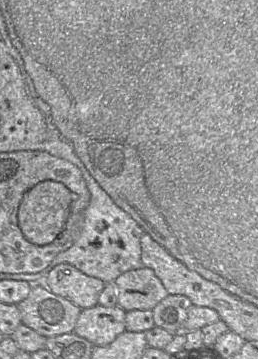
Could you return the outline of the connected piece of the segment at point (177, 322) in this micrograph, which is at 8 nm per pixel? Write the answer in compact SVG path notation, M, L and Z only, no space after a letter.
M169 294L152 309L154 324L172 334L183 333L183 323L192 306L187 296Z

